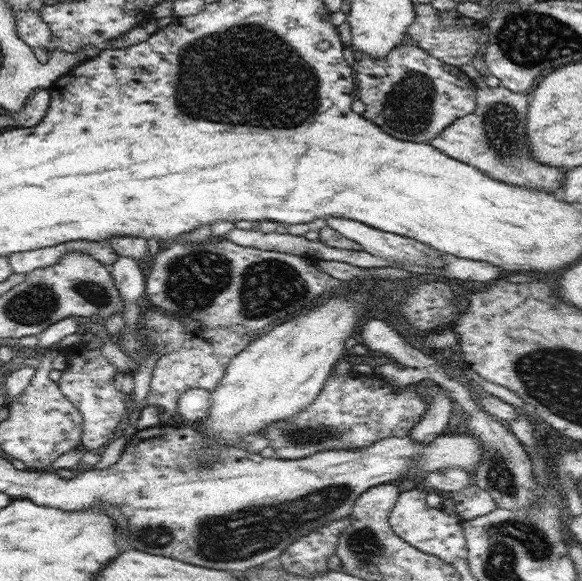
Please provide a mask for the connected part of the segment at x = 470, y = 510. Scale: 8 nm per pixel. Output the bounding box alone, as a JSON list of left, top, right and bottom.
[450,483,497,520]

